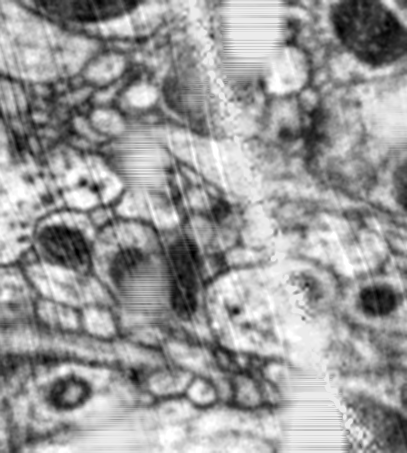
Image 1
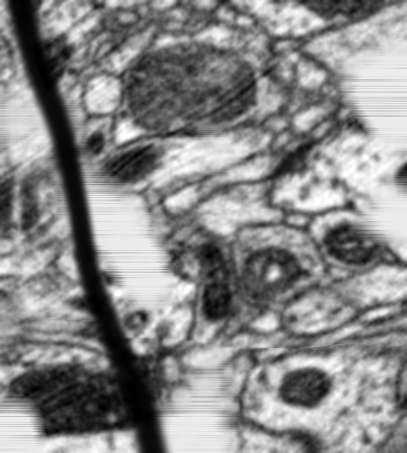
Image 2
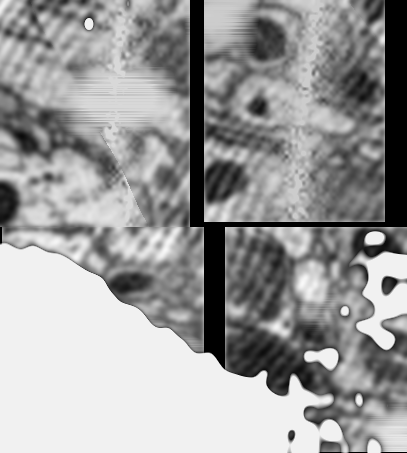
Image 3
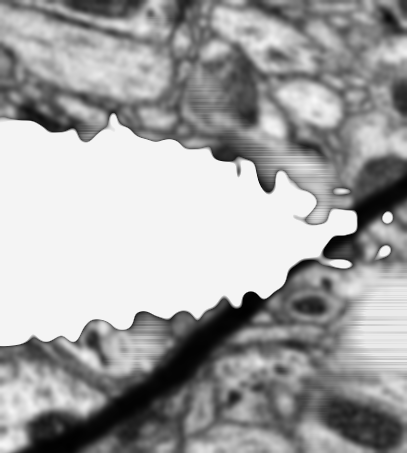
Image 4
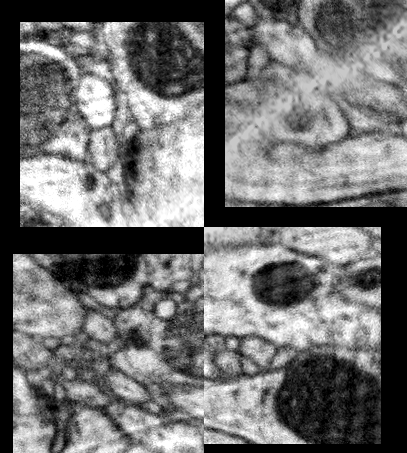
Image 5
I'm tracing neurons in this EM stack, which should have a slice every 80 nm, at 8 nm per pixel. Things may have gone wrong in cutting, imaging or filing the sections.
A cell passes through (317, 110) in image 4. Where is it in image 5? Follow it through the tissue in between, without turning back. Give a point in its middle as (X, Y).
(95, 99)

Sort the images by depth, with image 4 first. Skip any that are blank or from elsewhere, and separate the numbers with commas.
4, 3, 2, 1, 5

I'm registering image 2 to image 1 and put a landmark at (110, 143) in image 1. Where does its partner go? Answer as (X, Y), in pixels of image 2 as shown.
(294, 149)

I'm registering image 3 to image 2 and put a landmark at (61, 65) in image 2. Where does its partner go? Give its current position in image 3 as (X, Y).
(351, 242)

